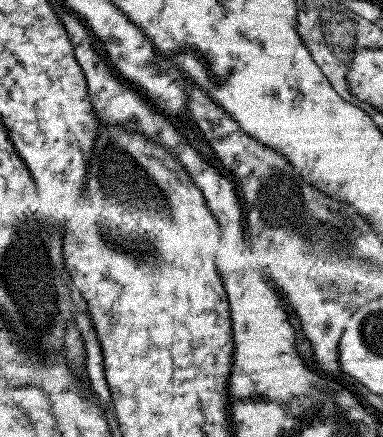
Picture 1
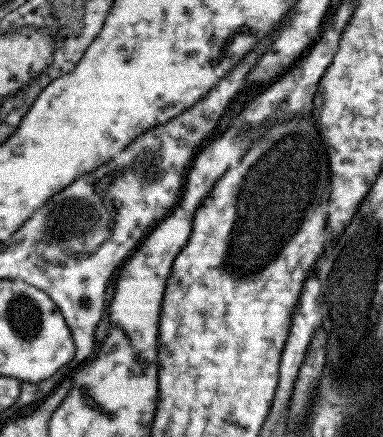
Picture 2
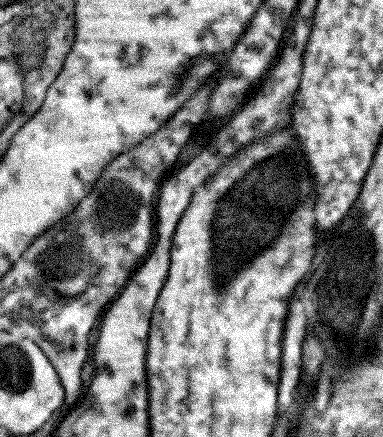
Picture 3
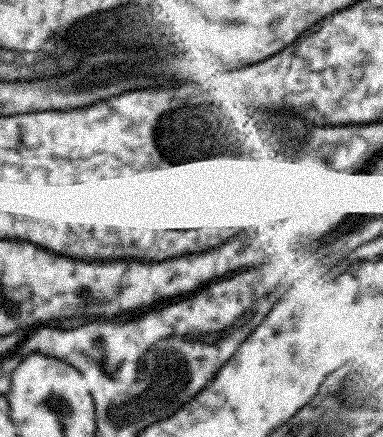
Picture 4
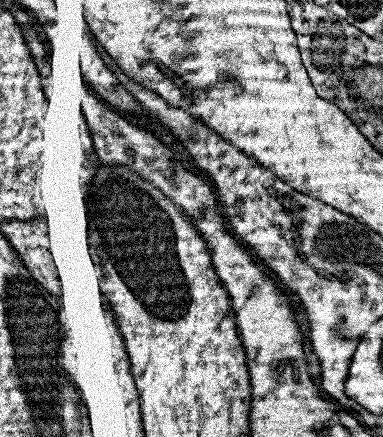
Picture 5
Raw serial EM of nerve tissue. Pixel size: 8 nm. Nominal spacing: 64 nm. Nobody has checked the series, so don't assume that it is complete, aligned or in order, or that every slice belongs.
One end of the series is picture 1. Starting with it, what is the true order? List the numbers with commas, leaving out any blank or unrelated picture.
1, 3, 2, 5, 4

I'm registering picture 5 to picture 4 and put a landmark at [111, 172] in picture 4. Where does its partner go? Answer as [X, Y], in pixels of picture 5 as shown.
[200, 360]

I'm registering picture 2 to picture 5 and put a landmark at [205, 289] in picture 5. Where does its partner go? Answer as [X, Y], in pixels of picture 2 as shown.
[198, 259]

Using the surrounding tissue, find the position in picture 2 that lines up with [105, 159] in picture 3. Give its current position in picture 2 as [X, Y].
[143, 121]

